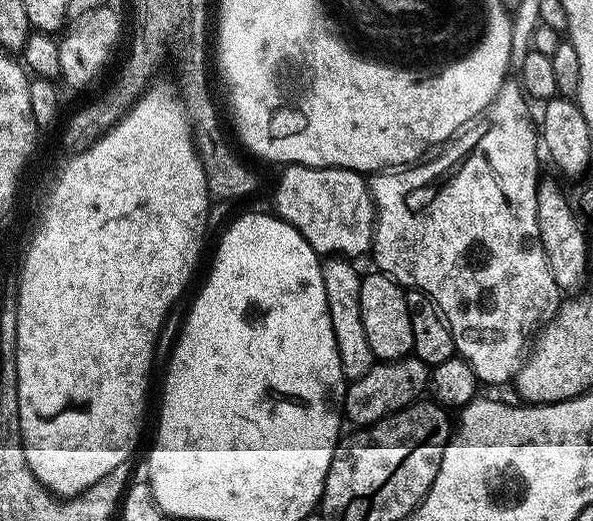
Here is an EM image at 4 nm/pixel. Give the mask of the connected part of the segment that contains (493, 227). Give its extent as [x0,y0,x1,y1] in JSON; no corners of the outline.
[370,81,562,386]

